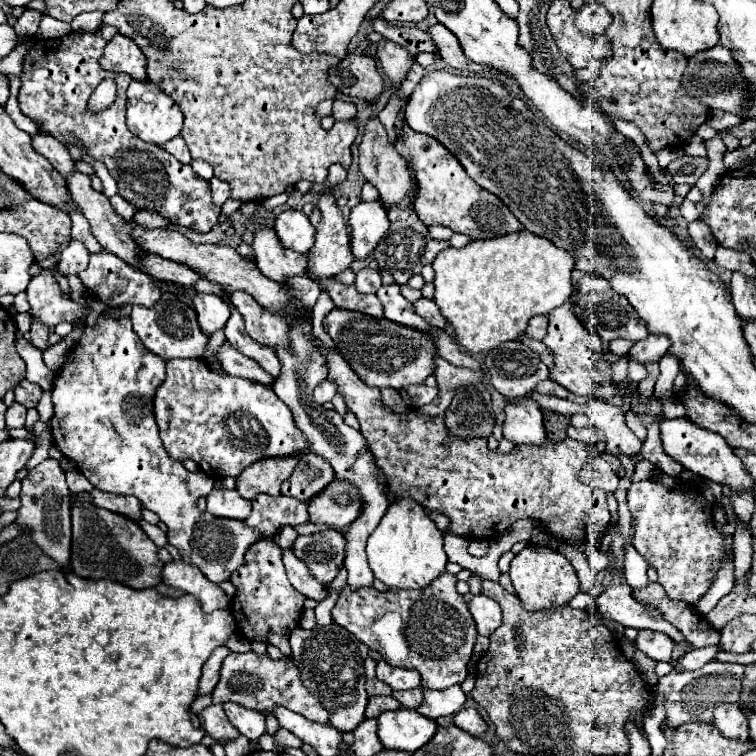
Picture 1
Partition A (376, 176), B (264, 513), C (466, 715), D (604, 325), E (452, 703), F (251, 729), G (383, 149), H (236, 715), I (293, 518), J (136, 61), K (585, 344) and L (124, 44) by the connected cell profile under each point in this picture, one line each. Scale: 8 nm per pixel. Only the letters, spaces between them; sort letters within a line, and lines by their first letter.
A G
B I
C
D
E
F H
J L
K

